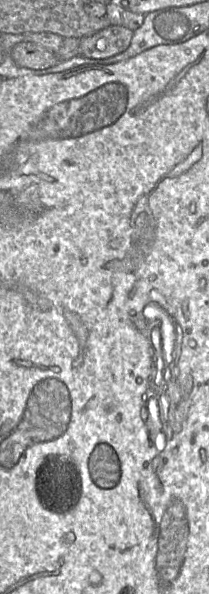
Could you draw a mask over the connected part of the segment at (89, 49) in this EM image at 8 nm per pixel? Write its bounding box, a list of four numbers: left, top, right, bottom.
[79,25,132,59]

